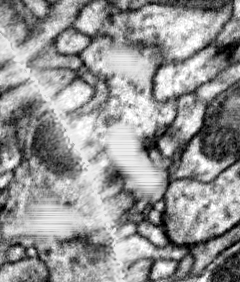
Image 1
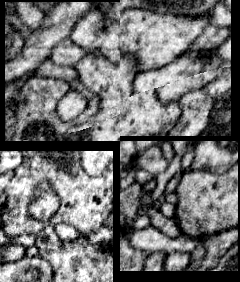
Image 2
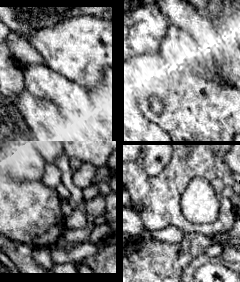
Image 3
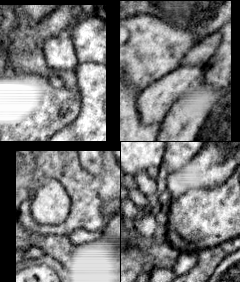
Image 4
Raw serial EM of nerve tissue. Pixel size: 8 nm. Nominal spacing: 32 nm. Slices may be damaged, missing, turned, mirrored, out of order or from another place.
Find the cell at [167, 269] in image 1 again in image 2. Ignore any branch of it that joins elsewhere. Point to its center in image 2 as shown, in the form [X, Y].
[176, 263]

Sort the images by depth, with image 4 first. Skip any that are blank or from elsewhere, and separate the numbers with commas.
4, 3, 2, 1

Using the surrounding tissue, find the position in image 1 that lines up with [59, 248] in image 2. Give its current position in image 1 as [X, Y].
[57, 248]

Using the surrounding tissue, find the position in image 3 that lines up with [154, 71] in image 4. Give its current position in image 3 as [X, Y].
[75, 73]

